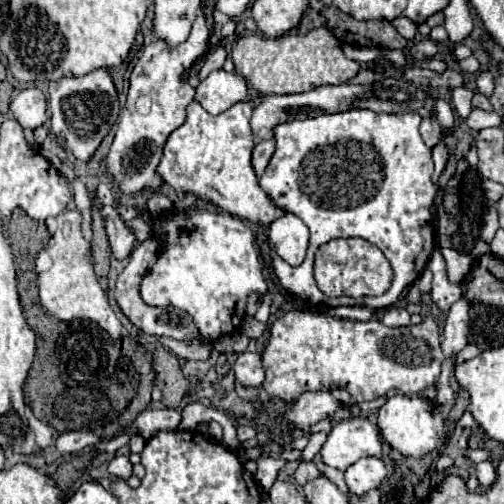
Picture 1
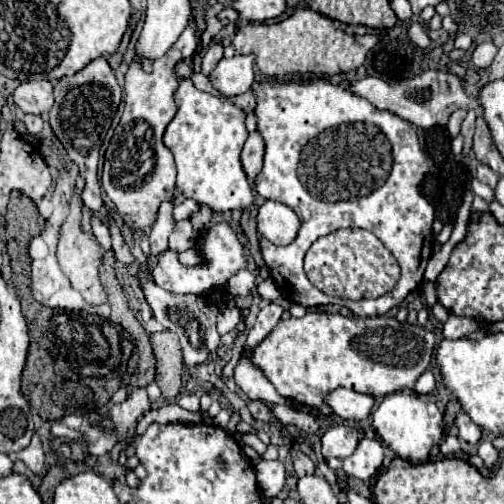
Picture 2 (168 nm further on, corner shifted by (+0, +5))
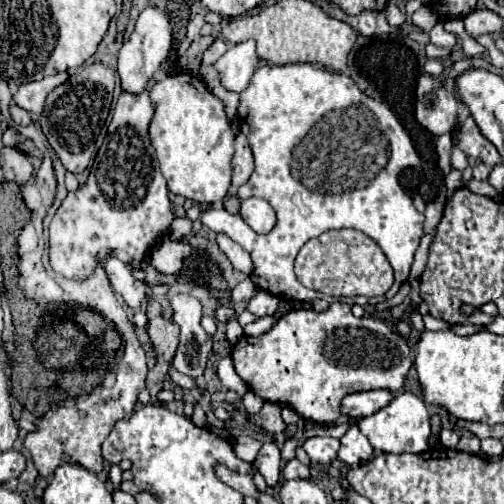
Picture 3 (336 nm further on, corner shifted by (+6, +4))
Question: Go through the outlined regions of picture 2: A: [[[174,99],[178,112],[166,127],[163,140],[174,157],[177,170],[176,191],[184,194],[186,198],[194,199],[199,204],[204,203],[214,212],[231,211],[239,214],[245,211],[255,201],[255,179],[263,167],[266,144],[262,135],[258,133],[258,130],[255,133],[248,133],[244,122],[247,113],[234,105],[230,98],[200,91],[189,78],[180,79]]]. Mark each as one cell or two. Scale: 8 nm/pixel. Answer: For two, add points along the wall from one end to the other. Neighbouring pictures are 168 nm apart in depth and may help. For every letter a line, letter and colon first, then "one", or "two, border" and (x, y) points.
A: two, border (249, 134), (242, 145), (240, 159), (247, 179), (253, 185)

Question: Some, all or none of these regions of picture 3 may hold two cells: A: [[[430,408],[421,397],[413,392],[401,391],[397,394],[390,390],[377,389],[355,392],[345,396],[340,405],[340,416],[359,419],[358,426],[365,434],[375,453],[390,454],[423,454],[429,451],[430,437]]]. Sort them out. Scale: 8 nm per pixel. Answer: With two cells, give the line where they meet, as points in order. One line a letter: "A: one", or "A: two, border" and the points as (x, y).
A: two, border (396, 394), (386, 405), (359, 419)

